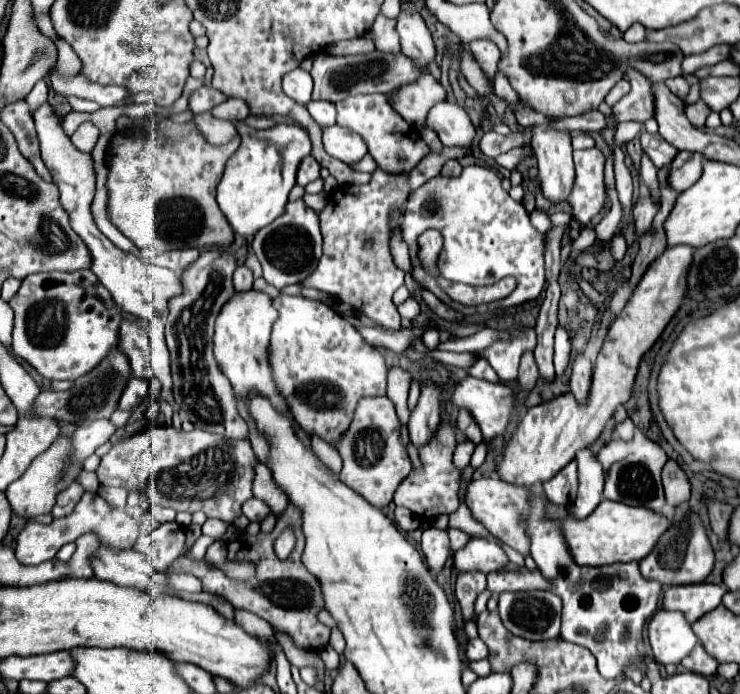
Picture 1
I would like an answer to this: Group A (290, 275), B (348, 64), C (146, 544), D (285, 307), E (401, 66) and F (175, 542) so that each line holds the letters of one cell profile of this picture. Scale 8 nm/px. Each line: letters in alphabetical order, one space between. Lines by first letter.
A
B E
C F
D

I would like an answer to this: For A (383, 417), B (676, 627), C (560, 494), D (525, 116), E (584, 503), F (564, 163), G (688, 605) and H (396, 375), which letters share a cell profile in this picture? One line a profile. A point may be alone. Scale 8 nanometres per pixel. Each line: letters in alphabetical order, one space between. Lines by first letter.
A
B
C
D F
E
G
H

